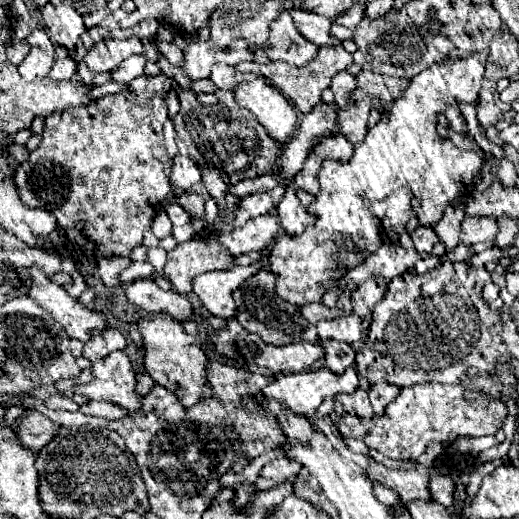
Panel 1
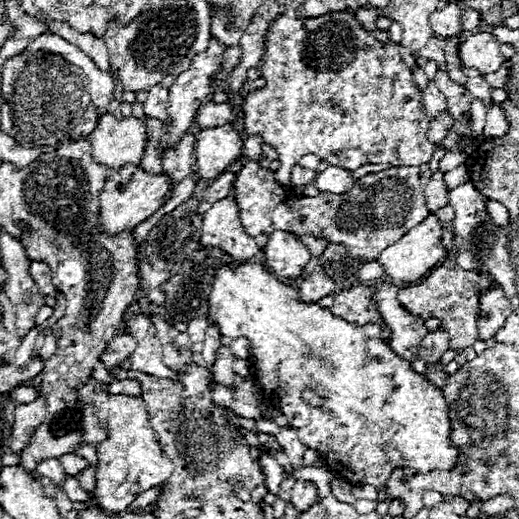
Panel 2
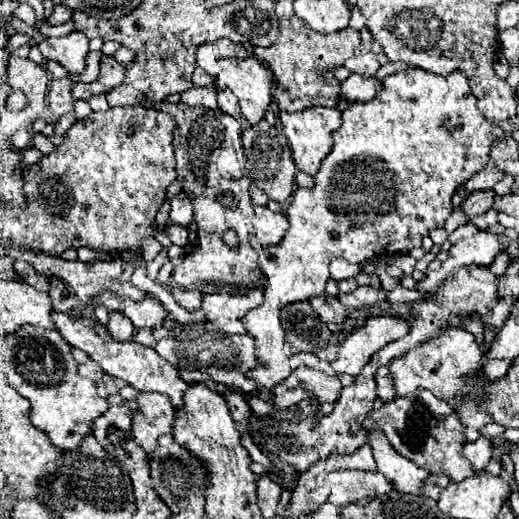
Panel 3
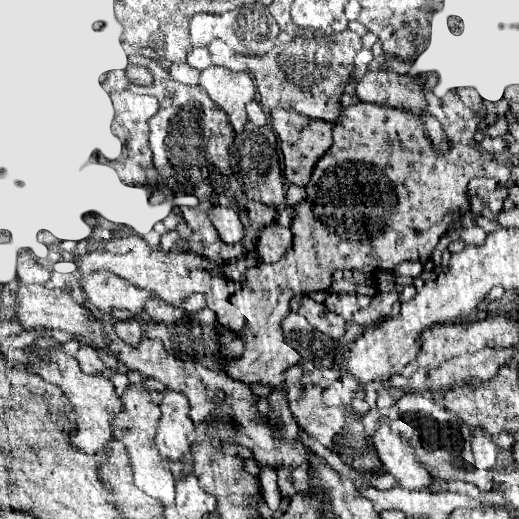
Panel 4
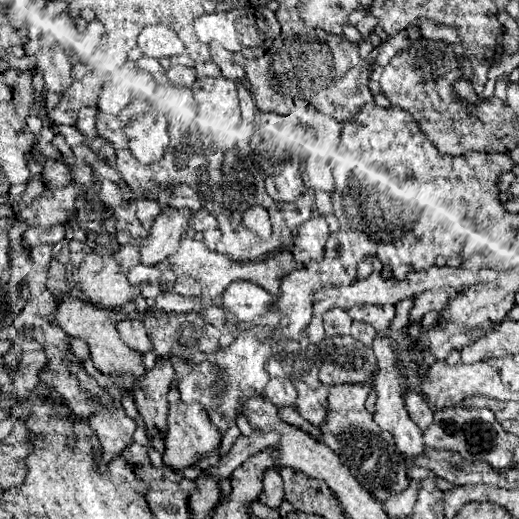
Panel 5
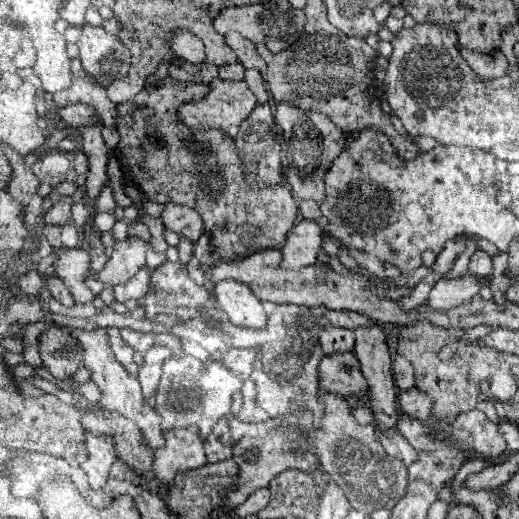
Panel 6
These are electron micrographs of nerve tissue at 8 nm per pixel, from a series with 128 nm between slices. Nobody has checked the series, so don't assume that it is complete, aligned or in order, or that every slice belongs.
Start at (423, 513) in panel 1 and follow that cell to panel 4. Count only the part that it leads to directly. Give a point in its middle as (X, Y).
(395, 452)

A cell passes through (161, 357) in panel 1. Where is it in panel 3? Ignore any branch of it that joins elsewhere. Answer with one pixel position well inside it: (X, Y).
(206, 425)

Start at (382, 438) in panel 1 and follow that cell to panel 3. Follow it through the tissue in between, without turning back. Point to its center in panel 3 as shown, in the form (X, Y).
(448, 367)

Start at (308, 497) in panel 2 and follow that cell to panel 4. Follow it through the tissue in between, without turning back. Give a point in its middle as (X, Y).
(518, 217)

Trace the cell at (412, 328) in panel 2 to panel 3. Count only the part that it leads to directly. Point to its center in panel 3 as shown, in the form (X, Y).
(355, 90)

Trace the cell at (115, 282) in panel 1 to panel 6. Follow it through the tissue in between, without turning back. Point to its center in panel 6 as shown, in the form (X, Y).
(123, 351)

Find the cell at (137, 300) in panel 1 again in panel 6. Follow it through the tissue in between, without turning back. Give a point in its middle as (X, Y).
(73, 264)

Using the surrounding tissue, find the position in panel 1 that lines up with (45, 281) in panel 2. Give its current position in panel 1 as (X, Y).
(272, 475)

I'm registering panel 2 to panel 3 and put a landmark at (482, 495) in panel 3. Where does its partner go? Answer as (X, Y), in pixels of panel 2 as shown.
(18, 496)

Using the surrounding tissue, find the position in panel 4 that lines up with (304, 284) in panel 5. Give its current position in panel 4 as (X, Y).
(278, 281)

